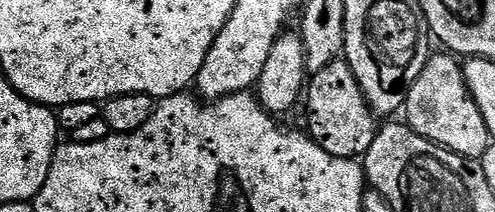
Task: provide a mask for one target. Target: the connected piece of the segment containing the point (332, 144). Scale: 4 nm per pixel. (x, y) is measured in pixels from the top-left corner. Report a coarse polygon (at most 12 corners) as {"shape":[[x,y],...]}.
{"shape":[[347,60],[306,85],[318,147],[363,158],[378,120]]}

